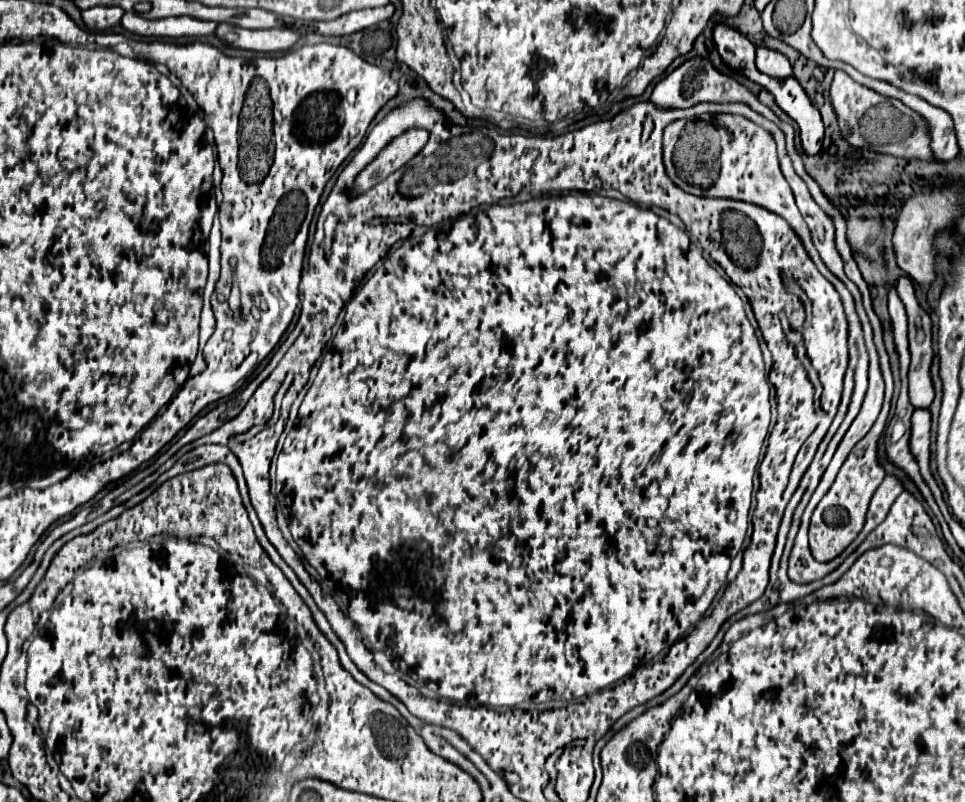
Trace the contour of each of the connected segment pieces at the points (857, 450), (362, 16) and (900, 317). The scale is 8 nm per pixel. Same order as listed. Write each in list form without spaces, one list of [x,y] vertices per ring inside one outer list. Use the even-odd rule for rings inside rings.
[[[860,439],[856,447],[850,451],[848,459],[844,461],[834,485],[824,495],[824,499],[818,503],[818,507],[812,513],[810,521],[810,551],[816,561],[828,563],[834,557],[838,557],[862,531],[866,521],[866,511],[870,505],[870,499],[878,485],[884,479],[884,469],[878,463],[878,453],[868,453],[868,441]],[[838,507],[838,509],[830,509]]]
[[[388,3],[386,7],[374,7],[374,9],[360,9],[360,11],[352,11],[340,17],[340,33],[336,31],[334,35],[352,35],[356,31],[362,31],[370,25],[376,25],[380,21],[386,21],[394,15],[396,7],[392,3]]]
[[[890,287],[890,295],[888,295],[888,309],[890,309],[890,317],[892,317],[892,325],[894,325],[894,341],[896,341],[896,349],[900,355],[900,371],[902,371],[902,379],[906,381],[906,367],[908,367],[908,349],[906,349],[906,333],[908,333],[908,321],[906,321],[906,309],[900,301],[900,297],[896,297],[896,287]]]

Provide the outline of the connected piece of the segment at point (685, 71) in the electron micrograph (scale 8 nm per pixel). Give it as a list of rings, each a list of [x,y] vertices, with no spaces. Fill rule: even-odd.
[[[692,57],[692,59],[684,61],[680,67],[676,67],[672,73],[668,73],[664,79],[660,79],[656,83],[654,91],[652,91],[650,101],[654,105],[658,105],[658,107],[692,107],[692,105],[696,105],[700,101],[716,101],[716,103],[718,101],[742,101],[742,103],[748,103],[754,111],[758,111],[764,117],[768,117],[770,121],[774,121],[784,131],[788,151],[796,149],[796,145],[794,145],[794,129],[790,125],[786,125],[784,121],[780,121],[770,107],[762,105],[758,95],[754,95],[748,87],[738,83],[734,77],[724,75],[718,69],[714,69],[714,65],[712,65],[712,61],[708,57]]]

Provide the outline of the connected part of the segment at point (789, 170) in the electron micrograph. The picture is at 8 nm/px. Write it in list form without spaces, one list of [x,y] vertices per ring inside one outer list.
[[[778,151],[778,159],[780,159],[780,163],[782,163],[782,173],[784,173],[786,181],[788,181],[790,187],[792,187],[792,193],[796,195],[796,205],[800,205],[800,197],[810,197],[810,191],[808,191],[806,183],[796,175],[788,153],[786,153],[786,151]]]

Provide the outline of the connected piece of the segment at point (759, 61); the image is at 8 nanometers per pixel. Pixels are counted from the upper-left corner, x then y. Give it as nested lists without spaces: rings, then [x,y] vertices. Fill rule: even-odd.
[[[758,47],[758,55],[756,55],[756,67],[770,75],[770,77],[790,77],[792,75],[792,65],[790,61],[780,53],[780,51],[774,51],[774,49],[768,49],[768,47]]]

